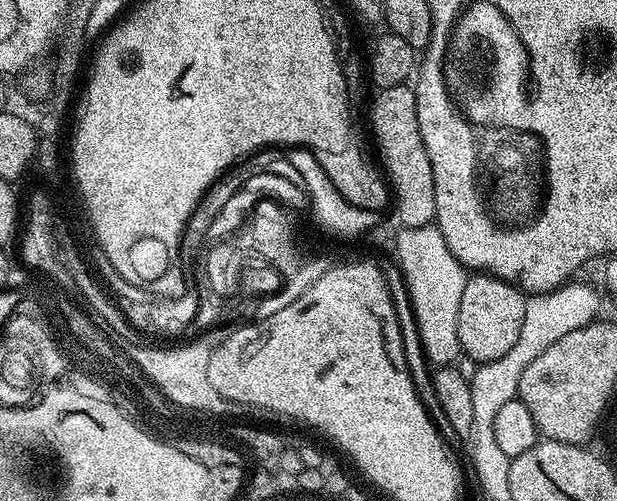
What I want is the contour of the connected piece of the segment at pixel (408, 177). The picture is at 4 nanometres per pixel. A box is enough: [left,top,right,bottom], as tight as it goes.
[372,83,436,229]

